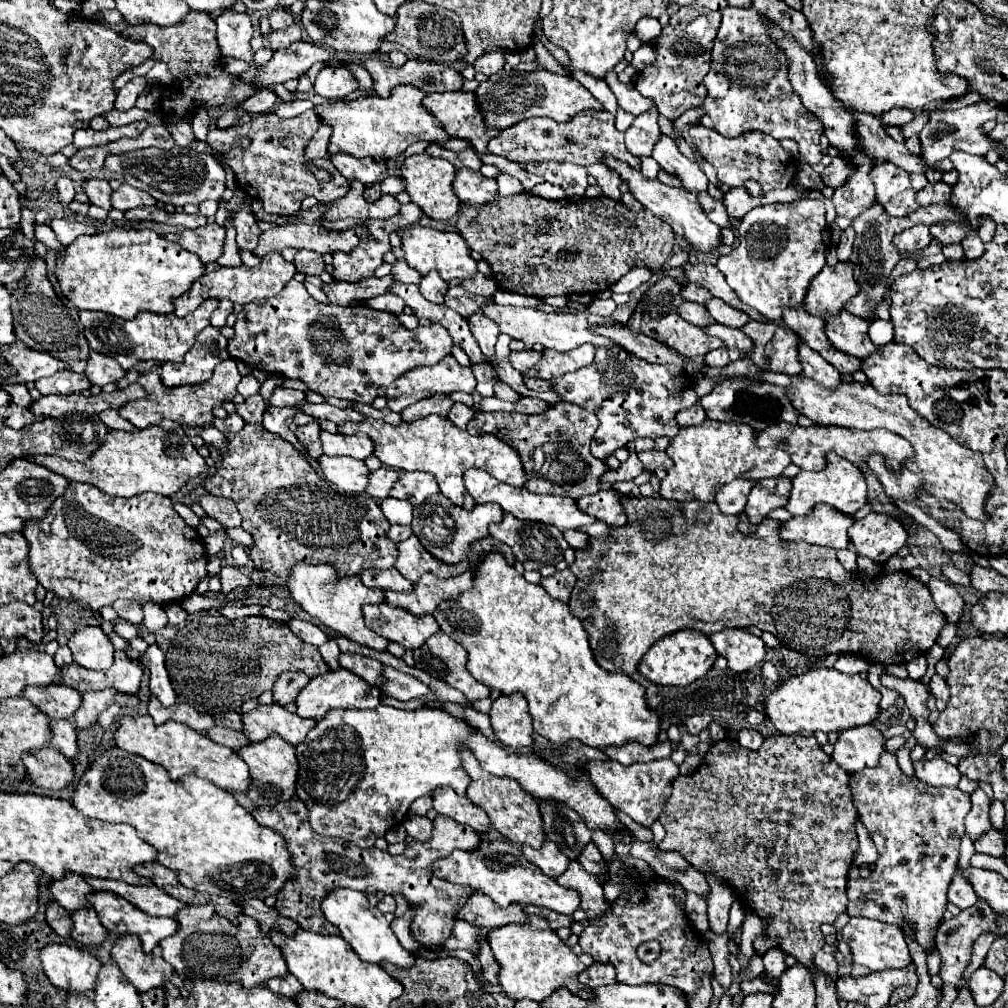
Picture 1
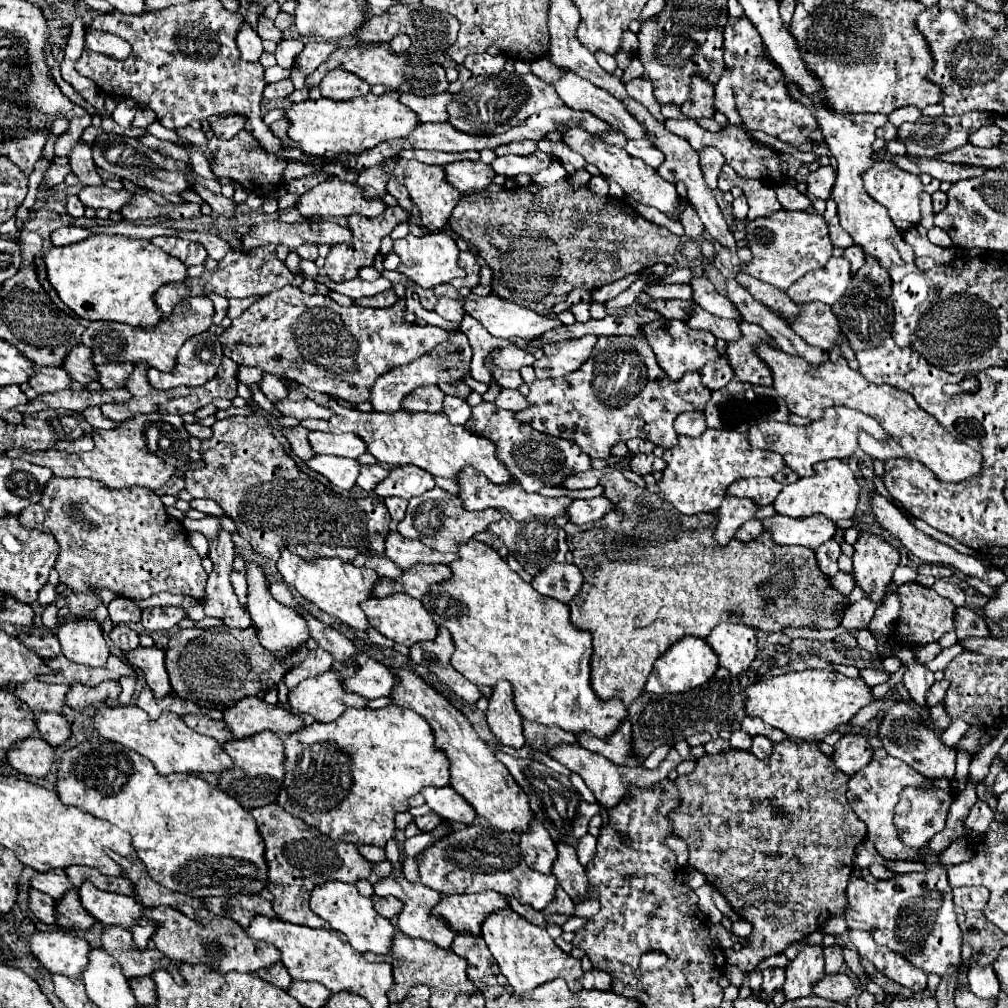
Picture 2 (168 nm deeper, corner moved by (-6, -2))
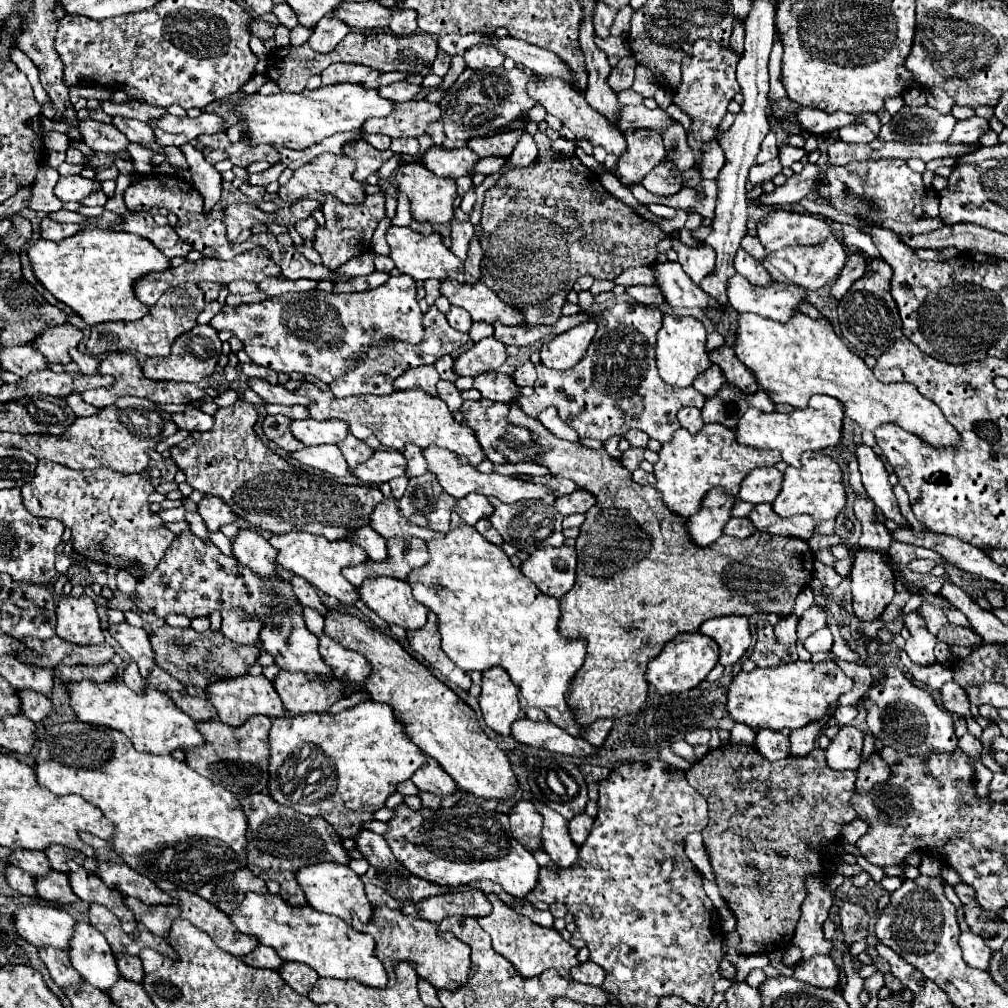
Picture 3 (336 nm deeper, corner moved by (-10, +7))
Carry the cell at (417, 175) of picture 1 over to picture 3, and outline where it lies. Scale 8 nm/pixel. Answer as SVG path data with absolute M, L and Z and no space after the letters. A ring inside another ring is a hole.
M418 161L400 165L396 169L396 173L394 173L394 179L396 179L396 187L408 195L414 219L418 219L418 221L430 221L432 225L436 225L436 223L448 223L448 221L454 219L456 181L450 181L450 179L434 175L430 169L426 169L424 163L418 163Z

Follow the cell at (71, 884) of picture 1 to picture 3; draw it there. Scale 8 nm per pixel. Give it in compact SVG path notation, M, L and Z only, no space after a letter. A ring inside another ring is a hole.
M26 849L14 851L10 855L10 863L24 869L32 877L46 877L48 873L52 873L52 867L50 867L46 853L32 853L32 851L26 851Z

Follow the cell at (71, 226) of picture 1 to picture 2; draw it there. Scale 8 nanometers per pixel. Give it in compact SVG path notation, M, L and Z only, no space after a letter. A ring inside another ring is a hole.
M66 226L66 228L58 228L50 234L50 240L54 246L68 246L74 242L82 242L84 238L88 238L90 232L78 226Z

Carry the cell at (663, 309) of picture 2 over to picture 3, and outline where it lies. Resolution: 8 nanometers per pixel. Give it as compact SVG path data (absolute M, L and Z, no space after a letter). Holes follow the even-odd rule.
M640 285L638 287L628 287L626 293L642 305L654 305L654 307L664 305L664 295L656 285L652 285L652 287L640 287Z

